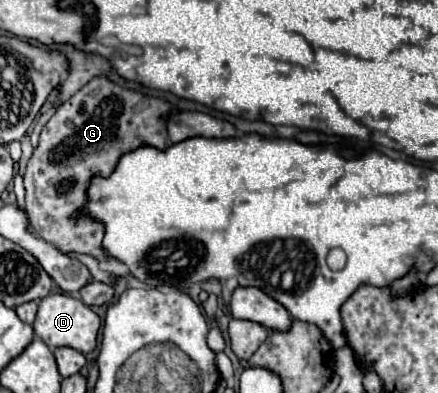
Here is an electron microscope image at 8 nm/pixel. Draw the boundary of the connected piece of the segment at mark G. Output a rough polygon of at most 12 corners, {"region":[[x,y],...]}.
{"region":[[94,76],[44,126],[24,174],[34,232],[100,262],[78,216],[90,176],[166,148],[162,98]]}

